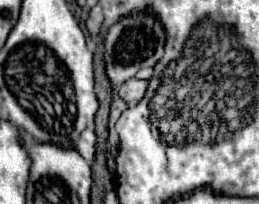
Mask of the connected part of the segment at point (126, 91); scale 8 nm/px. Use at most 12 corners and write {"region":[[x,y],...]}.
{"region":[[129,79],[121,85],[119,97],[137,105],[147,91],[147,81]]}

